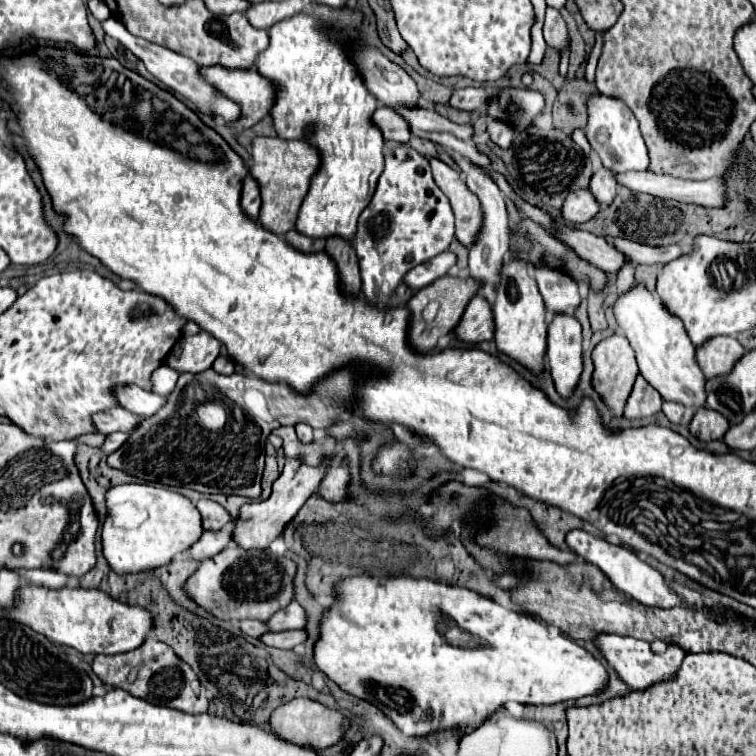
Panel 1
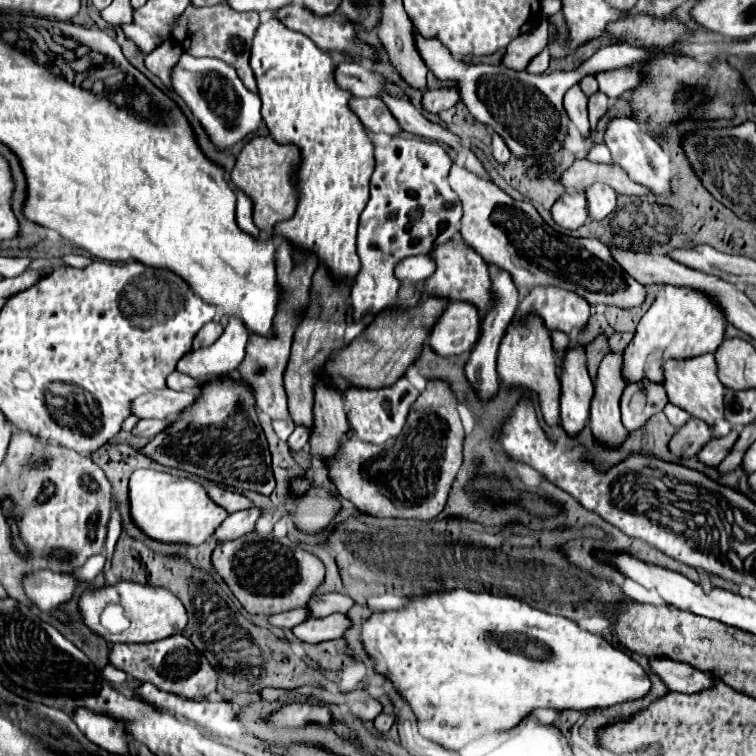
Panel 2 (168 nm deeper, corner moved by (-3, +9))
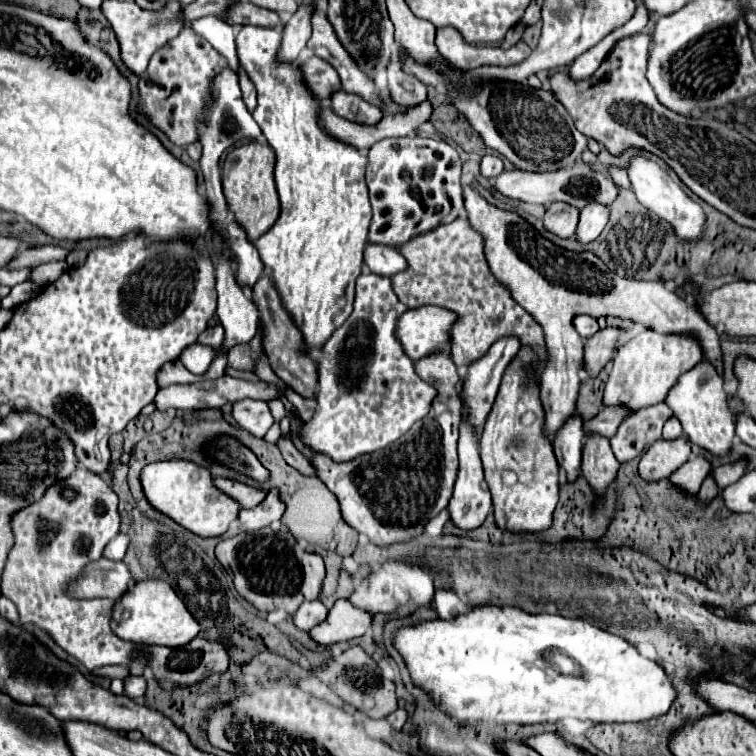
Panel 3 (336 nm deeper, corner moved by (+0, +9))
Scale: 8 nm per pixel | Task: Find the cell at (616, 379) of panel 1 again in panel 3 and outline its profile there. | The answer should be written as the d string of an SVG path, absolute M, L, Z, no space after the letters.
M603 436L585 438L581 474L597 498L605 496L605 490L613 484L617 470L619 470L619 464L611 452L609 440Z

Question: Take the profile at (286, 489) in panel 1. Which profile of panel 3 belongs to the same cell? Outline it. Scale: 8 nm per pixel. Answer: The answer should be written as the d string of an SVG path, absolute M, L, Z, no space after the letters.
M263 276L257 280L253 288L253 302L259 308L259 326L261 326L261 342L265 348L265 358L269 360L269 366L273 372L289 384L297 394L303 398L315 398L317 394L317 366L309 358L309 354L303 350L301 332L293 324L293 320L285 314L285 308L281 304L281 298L273 286L273 280L269 276Z

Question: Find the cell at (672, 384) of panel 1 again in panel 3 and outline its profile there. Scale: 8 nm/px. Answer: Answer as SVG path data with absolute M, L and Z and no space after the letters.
M703 360L701 364L697 364L697 368L691 368L689 372L685 372L675 384L673 392L669 392L665 402L673 408L691 444L701 446L713 456L725 456L731 452L735 442L735 416L731 414L727 404L723 378L717 376L717 372L713 372L711 364L705 364Z

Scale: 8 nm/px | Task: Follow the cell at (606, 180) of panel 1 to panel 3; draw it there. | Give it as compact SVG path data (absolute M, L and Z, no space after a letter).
M587 204L579 216L579 224L577 224L577 232L575 232L577 242L589 244L589 242L597 240L607 224L607 218L609 218L609 214L603 204Z

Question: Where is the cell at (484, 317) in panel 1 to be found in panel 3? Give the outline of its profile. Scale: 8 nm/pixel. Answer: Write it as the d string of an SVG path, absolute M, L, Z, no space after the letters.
M421 306L397 318L395 338L411 360L421 360L439 348L449 348L447 332L453 324L455 314L437 306Z

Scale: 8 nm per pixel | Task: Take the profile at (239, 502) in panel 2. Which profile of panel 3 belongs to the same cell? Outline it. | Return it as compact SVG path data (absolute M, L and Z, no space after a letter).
M215 478L217 488L221 488L223 492L227 492L229 496L237 498L239 504L243 508L255 508L259 502L263 502L263 498L267 496L265 490L261 488L253 488L249 484L243 484L239 480L231 480L231 478Z

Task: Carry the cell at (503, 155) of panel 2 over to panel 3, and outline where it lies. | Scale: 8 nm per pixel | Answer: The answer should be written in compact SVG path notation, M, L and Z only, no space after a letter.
M483 156L481 166L479 166L481 176L485 178L497 178L503 172L503 162L497 156Z

